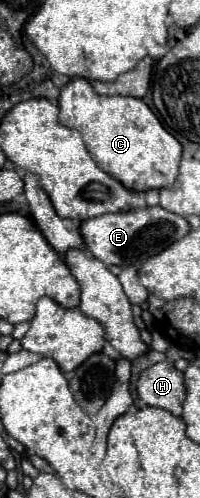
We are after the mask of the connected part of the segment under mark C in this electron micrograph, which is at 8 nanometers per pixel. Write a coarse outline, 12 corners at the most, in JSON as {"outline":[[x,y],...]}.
{"outline":[[61,89],[59,123],[133,189],[173,185],[182,146],[144,101]]}

